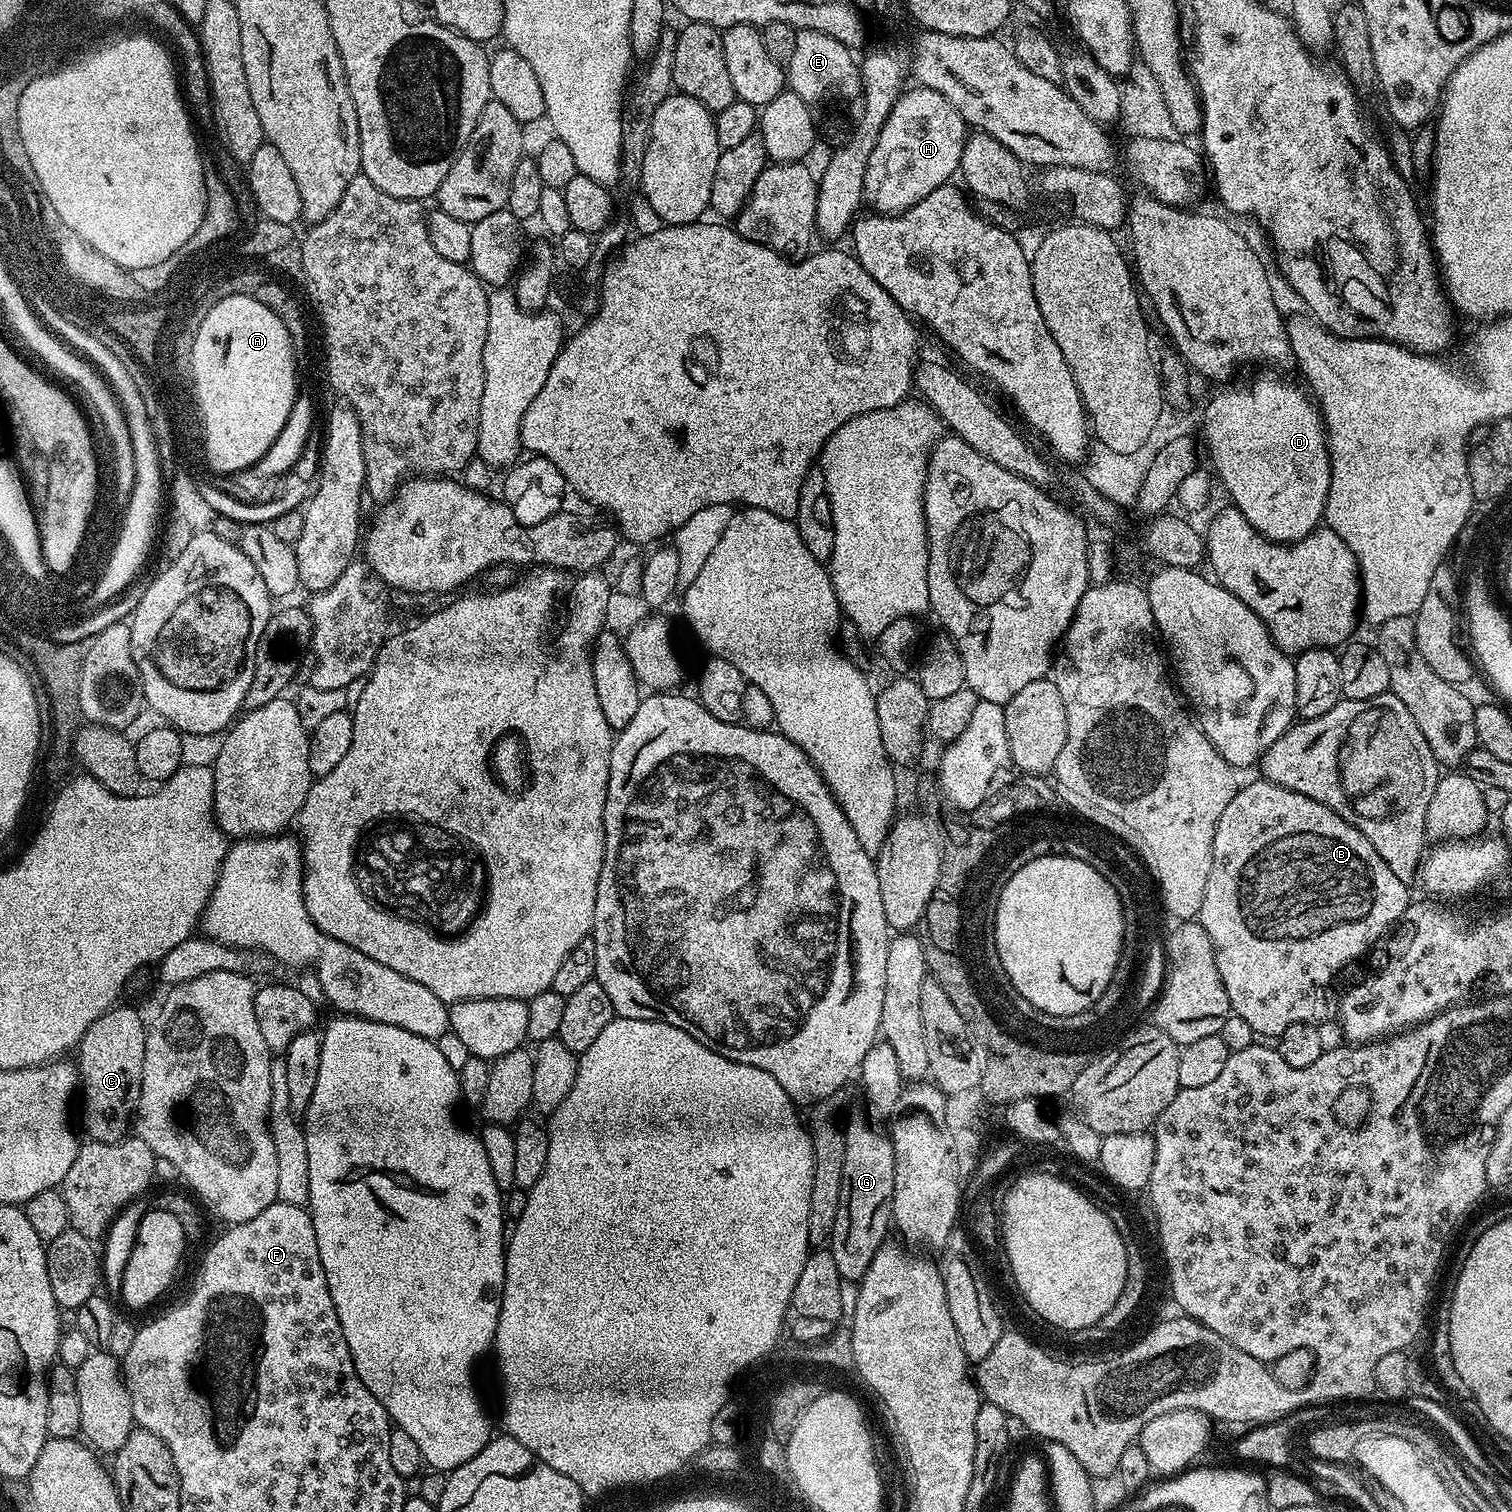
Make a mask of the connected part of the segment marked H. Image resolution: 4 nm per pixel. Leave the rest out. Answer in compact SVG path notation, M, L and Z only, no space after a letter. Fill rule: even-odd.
M919 86L909 87L906 91L901 93L899 98L897 98L896 105L892 108L892 112L886 118L886 122L878 134L878 142L874 146L874 150L868 159L866 174L864 175L864 199L867 207L872 207L873 209L871 209L871 211L876 214L895 214L904 212L910 206L922 202L922 198L926 198L926 194L934 194L934 190L938 190L943 184L949 183L949 181L953 179L952 175L957 175L957 173L960 172L960 159L962 158L965 139L966 125L964 119L960 116L959 108L957 108L951 100L942 98L942 94L938 94L938 90L930 90L929 88L921 88Z

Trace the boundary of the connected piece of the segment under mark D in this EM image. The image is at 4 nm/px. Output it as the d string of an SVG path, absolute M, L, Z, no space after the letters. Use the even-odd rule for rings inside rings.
M1264 376L1249 388L1228 388L1218 393L1204 408L1204 444L1212 459L1211 471L1218 480L1220 475L1232 499L1229 501L1244 515L1246 522L1275 544L1293 544L1321 527L1326 498L1330 494L1329 439L1324 431L1324 418L1320 405L1297 384L1276 376Z

